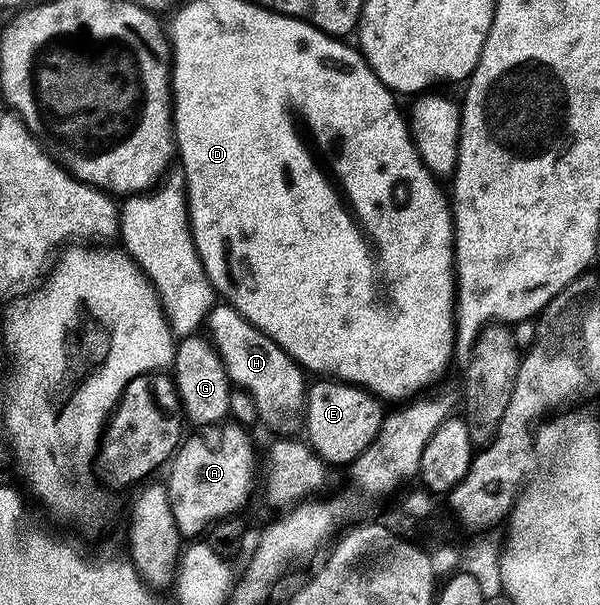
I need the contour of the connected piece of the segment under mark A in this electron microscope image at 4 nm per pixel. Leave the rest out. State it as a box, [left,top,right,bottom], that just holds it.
[164,421,256,537]

